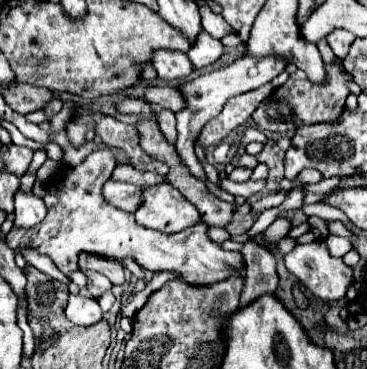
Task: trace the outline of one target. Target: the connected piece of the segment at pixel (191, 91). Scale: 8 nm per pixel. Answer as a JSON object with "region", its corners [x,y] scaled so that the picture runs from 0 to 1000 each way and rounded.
{"region":[[[728,152],[728,157],[651,157],[635,173],[602,184],[602,190],[580,190],[569,201],[553,201],[531,217],[515,217],[504,228],[488,233],[488,249],[504,271],[504,293],[488,298],[477,309],[482,320],[482,385],[477,401],[488,412],[488,423],[499,428],[499,439],[515,450],[520,472],[531,472],[531,482],[564,493],[564,477],[553,466],[553,450],[542,444],[526,396],[531,396],[531,374],[542,369],[548,347],[564,336],[564,325],[575,325],[586,309],[597,309],[597,298],[608,293],[608,276],[619,276],[619,266],[657,255],[668,244],[695,244],[728,222],[738,222],[755,201],[766,201],[777,190],[777,163],[760,152]]]}

